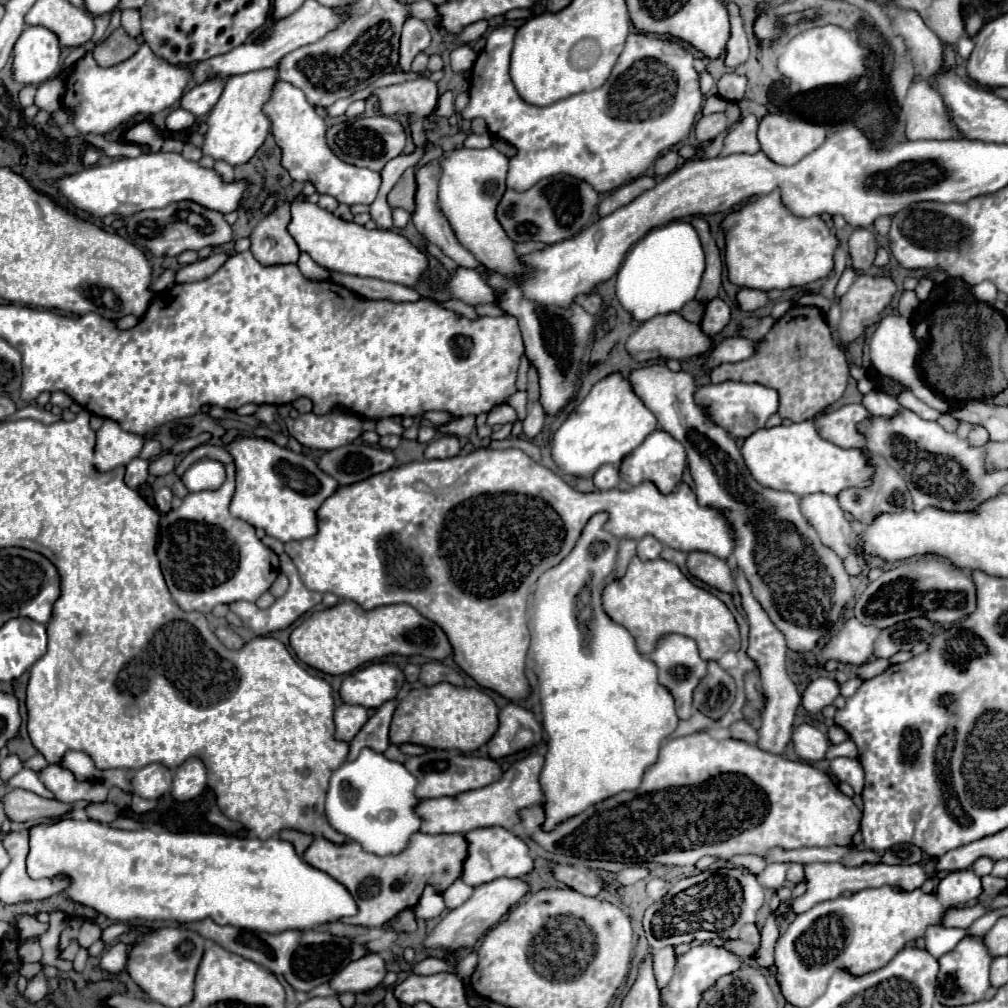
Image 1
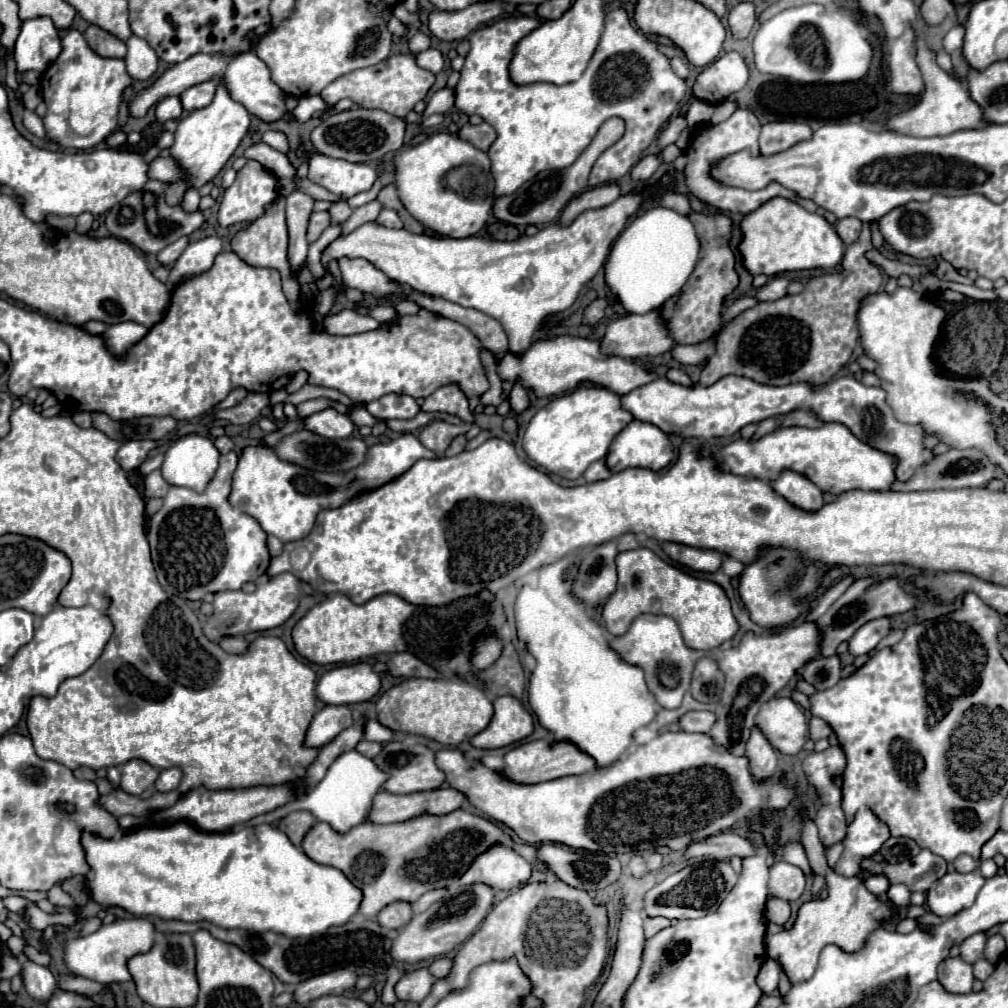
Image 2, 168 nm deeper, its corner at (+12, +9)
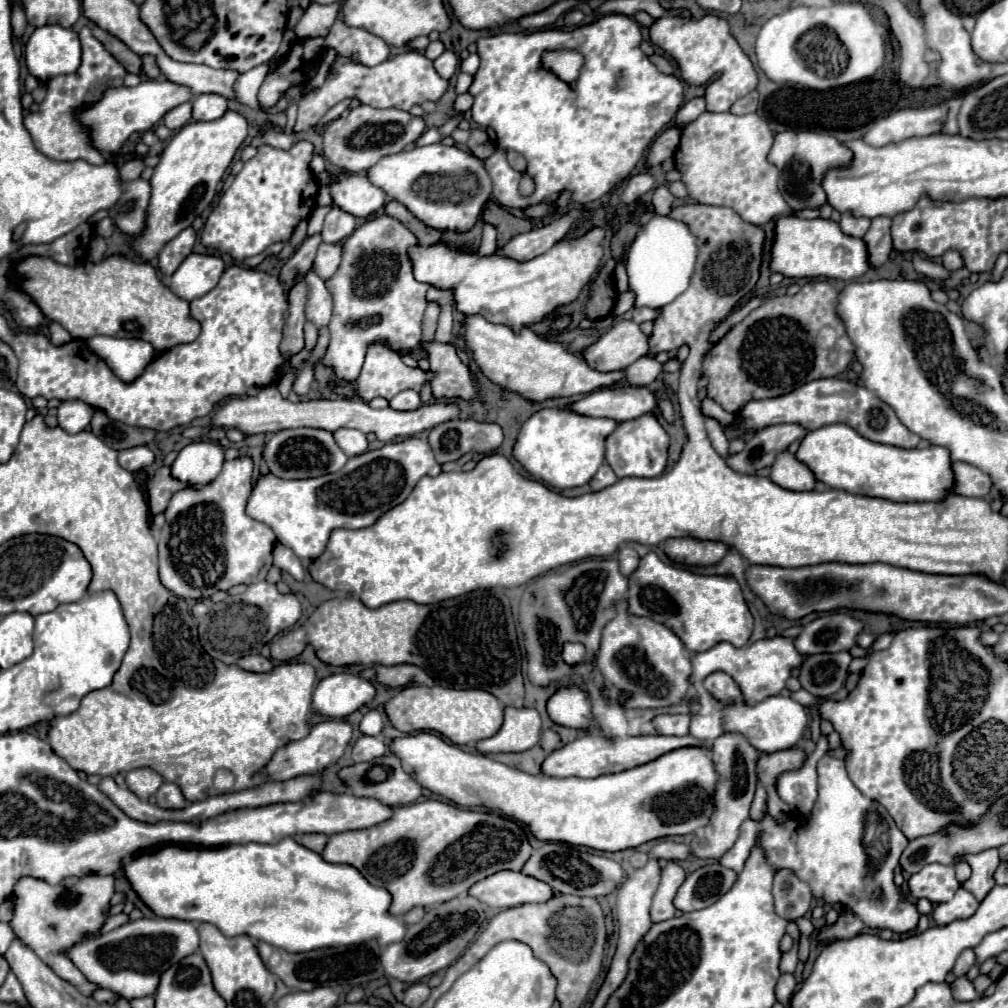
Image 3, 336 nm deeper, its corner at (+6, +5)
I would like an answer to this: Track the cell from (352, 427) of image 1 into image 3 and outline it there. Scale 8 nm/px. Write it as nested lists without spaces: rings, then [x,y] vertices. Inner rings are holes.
[[[334,430],[332,432],[336,438],[336,444],[348,454],[348,456],[358,456],[364,454],[368,448],[366,434],[360,430]]]

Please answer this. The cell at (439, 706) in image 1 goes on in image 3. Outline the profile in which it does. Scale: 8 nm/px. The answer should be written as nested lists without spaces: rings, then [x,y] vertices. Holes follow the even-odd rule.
[[[420,684],[406,686],[396,696],[392,696],[384,704],[384,708],[390,724],[396,730],[404,734],[412,734],[420,730],[436,730],[438,734],[446,736],[450,742],[458,746],[474,744],[478,740],[484,740],[496,734],[502,726],[502,710],[504,710],[502,702],[486,690],[478,690],[478,688],[454,690],[445,686],[428,688]]]

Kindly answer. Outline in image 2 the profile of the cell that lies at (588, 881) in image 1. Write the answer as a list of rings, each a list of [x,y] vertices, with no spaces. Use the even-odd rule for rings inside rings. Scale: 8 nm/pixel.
[[[462,808],[444,816],[420,814],[396,824],[358,824],[346,834],[336,832],[326,822],[316,822],[310,834],[306,834],[302,850],[318,864],[342,870],[350,882],[354,882],[364,892],[360,914],[374,918],[384,906],[392,902],[416,902],[424,892],[456,884],[458,878],[476,860],[476,856],[488,852],[496,844],[512,848],[534,868],[542,868],[534,862],[534,846],[516,844],[492,820]]]

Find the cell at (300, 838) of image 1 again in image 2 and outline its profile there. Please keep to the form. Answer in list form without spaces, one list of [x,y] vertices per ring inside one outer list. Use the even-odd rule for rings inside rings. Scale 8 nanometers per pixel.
[[[290,812],[288,816],[282,818],[278,828],[290,838],[290,842],[294,842],[294,846],[300,848],[306,832],[314,826],[314,822],[316,818],[310,812]]]

